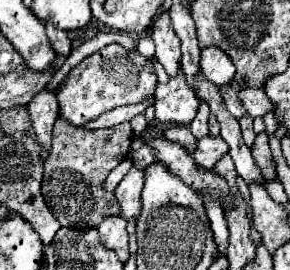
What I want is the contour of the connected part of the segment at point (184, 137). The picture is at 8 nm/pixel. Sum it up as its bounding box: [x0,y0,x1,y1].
[163,126,197,153]

